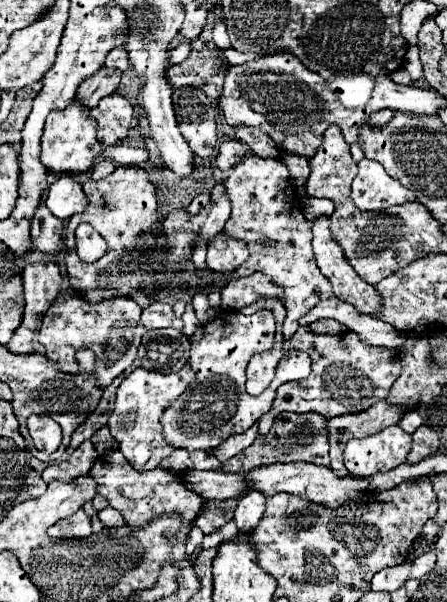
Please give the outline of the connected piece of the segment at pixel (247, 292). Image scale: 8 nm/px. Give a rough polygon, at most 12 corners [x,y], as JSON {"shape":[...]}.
{"shape":[[263,274],[221,288],[221,308],[239,310],[259,296],[283,294]]}

